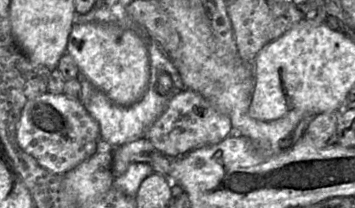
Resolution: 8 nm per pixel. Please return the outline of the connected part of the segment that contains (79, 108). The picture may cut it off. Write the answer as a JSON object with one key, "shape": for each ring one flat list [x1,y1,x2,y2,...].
{"shape":[[47,92,29,101,22,110,16,131,18,145,40,166,56,174,65,174,91,157,100,140,98,122,80,101,63,94]]}

